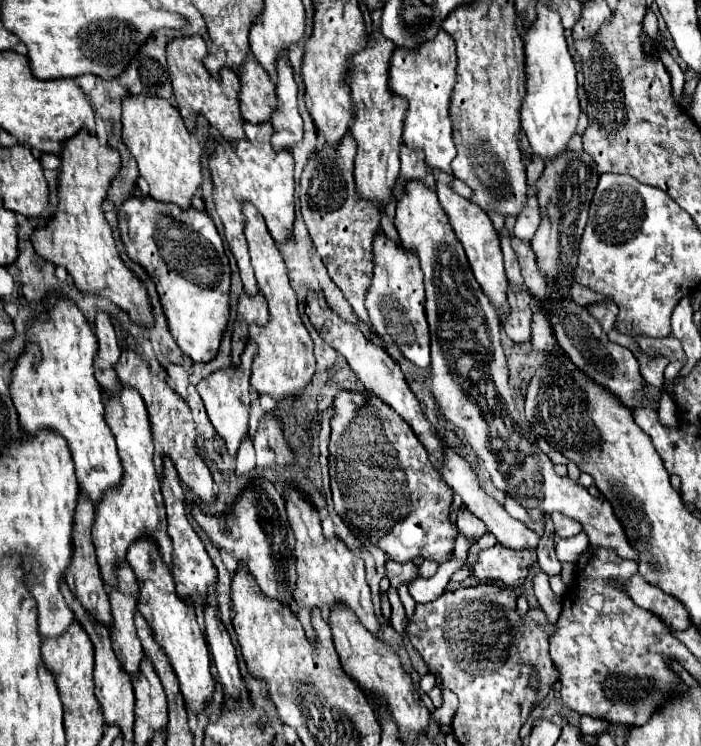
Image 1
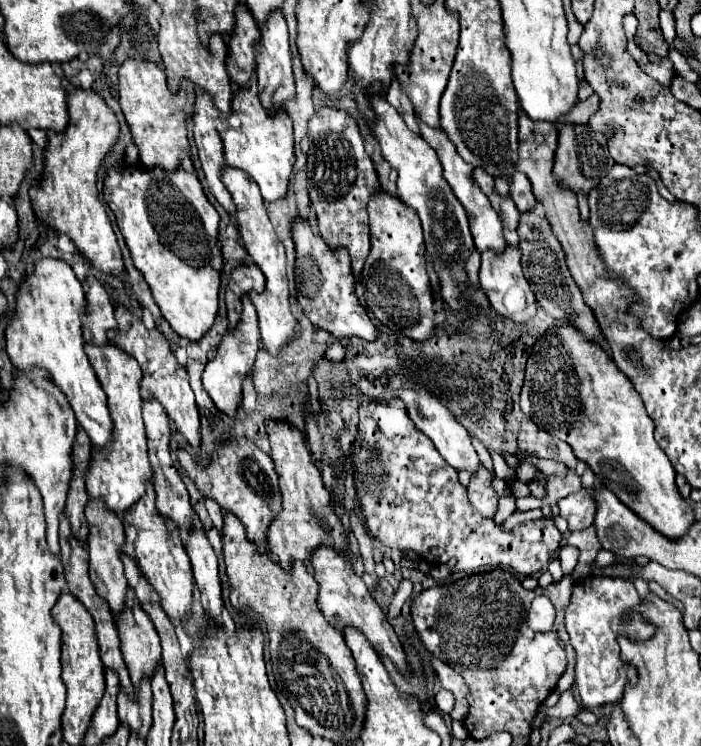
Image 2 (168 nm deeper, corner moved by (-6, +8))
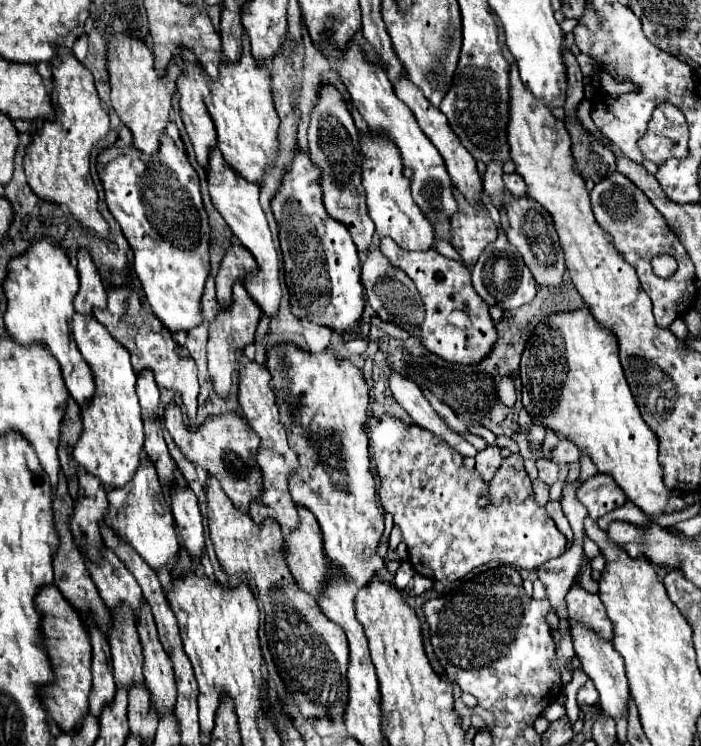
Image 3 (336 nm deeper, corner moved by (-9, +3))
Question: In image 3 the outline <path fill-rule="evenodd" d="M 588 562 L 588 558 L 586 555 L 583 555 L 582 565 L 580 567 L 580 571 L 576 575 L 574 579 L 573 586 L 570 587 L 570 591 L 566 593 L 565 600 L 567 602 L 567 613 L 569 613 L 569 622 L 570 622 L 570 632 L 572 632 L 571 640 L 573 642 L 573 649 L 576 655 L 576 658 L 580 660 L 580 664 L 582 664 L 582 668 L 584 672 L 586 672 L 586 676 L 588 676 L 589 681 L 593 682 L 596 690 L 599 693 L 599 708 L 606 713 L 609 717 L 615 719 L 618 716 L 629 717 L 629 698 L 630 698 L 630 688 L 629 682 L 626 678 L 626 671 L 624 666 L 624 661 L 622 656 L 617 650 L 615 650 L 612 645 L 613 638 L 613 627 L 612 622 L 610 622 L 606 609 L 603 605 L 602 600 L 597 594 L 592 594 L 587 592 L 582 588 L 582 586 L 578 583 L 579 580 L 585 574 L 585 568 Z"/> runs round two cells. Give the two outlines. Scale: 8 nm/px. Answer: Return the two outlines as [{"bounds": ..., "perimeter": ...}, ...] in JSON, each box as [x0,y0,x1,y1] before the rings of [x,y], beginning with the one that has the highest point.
[{"bounds":[566,555,613,641],"perimeter":[[[583,555],[580,571],[574,579],[573,586],[566,593],[567,613],[569,613],[570,625],[581,624],[587,626],[599,637],[605,638],[606,641],[612,641],[613,627],[610,622],[602,600],[597,594],[587,592],[578,583],[585,574],[585,568],[588,562],[586,555]]]},{"bounds":[570,624,630,719],"perimeter":[[[575,624],[570,626],[571,640],[576,658],[580,660],[586,676],[593,682],[599,693],[599,708],[609,717],[615,719],[618,716],[629,717],[630,688],[626,678],[626,671],[622,656],[615,650],[611,641],[599,637],[587,626]]]}]

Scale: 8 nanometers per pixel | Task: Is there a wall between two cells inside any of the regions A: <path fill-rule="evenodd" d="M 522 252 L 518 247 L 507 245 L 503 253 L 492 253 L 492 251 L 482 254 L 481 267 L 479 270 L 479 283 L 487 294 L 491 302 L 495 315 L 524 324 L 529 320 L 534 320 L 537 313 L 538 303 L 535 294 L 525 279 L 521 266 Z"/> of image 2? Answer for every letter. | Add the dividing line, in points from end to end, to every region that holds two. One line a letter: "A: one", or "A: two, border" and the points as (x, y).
A: one

